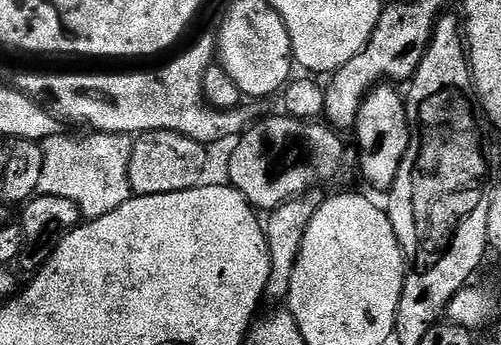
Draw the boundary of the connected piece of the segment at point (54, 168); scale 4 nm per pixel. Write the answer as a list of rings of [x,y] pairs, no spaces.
[[[61,133],[43,140],[42,143],[42,181],[38,181],[38,192],[50,197],[66,197],[78,205],[85,220],[97,219],[133,198],[130,185],[130,157],[134,153],[136,139],[130,135],[106,135],[103,133],[84,133],[79,139],[76,135]]]

